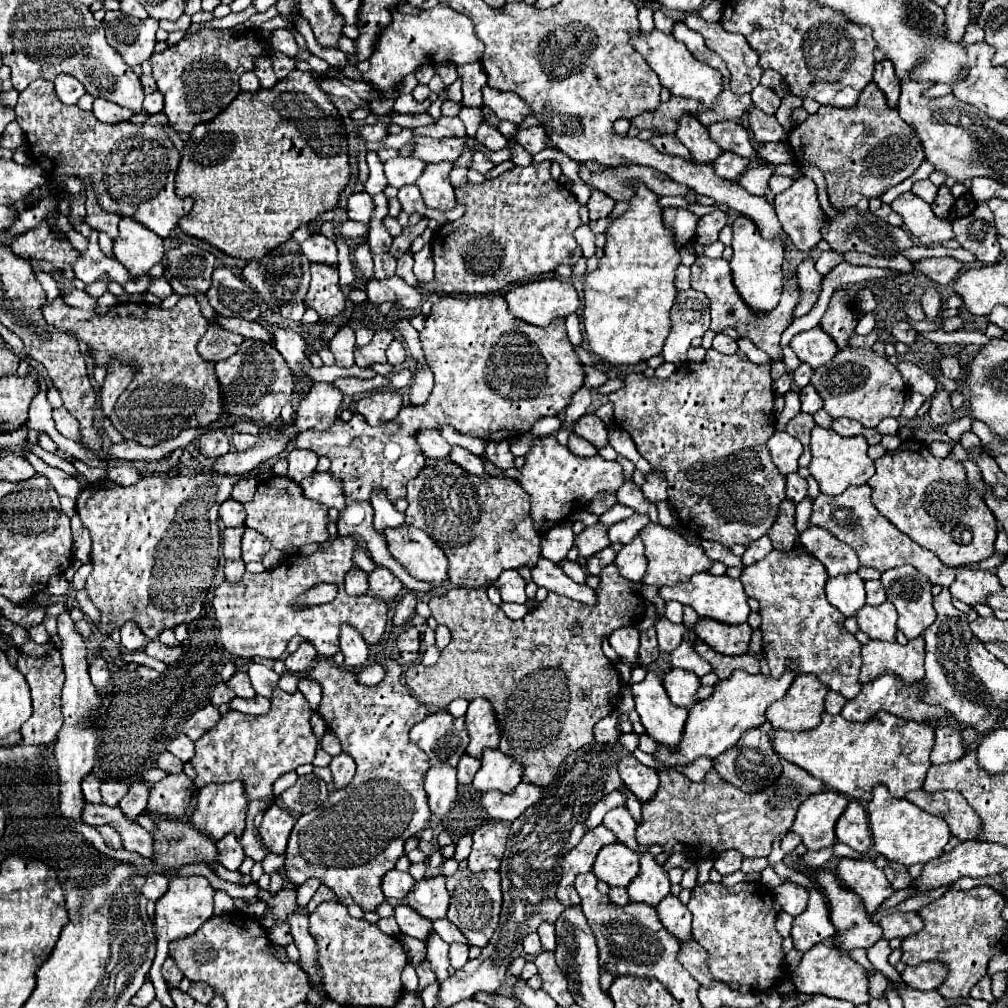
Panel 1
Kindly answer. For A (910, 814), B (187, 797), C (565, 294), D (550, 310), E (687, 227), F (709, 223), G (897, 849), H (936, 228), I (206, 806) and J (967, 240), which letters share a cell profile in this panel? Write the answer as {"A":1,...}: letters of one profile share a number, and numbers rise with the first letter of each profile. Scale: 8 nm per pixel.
{"A":1,"B":2,"C":3,"D":3,"E":4,"F":5,"G":1,"H":6,"I":7,"J":8}

